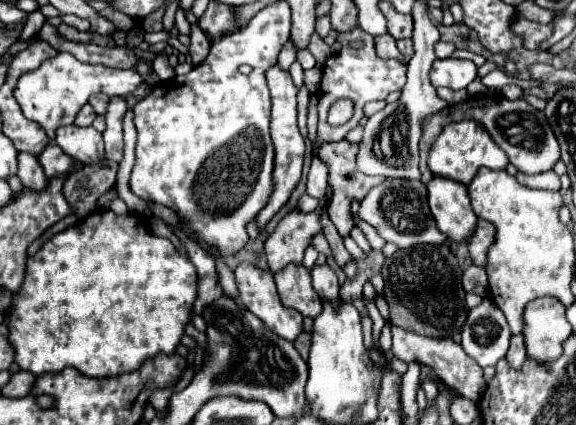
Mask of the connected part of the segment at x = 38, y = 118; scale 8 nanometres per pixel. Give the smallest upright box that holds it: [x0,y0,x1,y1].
[15,52,141,140]

